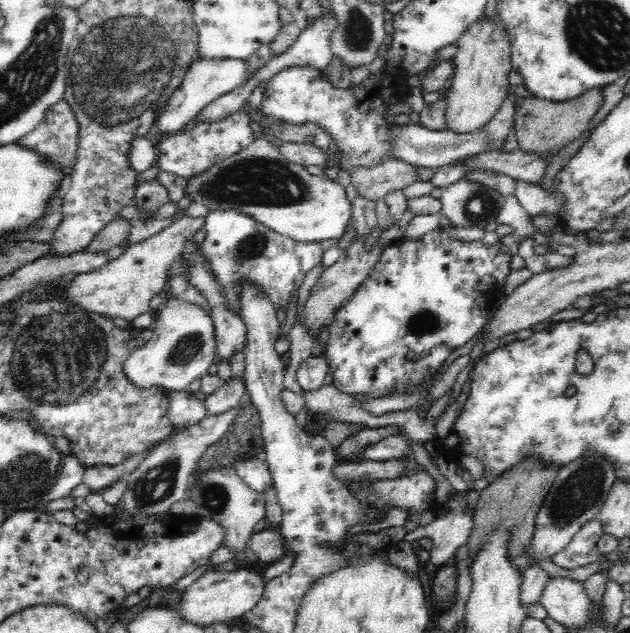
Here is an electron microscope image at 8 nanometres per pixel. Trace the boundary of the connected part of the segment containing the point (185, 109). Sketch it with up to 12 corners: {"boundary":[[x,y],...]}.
{"boundary":[[196,56],[156,117],[180,132],[244,81],[247,60]]}

